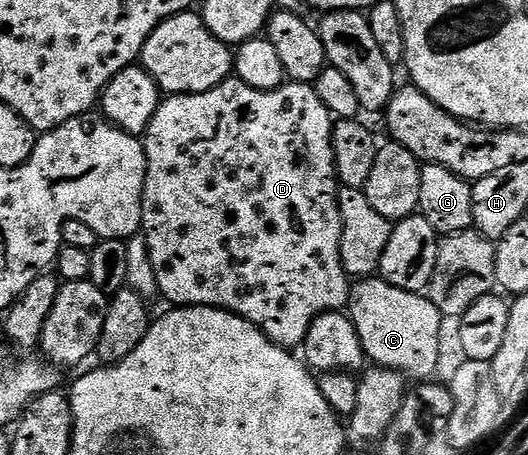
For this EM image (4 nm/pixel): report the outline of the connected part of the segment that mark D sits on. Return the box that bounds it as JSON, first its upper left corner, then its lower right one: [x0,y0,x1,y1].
[142,76,350,348]

